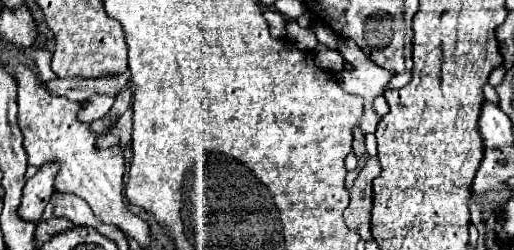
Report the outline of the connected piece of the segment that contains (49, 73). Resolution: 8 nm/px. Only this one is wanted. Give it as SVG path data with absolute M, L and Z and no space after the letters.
M29 48L23 52L25 56L29 56L31 60L35 60L37 68L39 68L39 74L41 74L41 80L47 82L47 80L55 80L55 72L51 70L51 54L47 50L39 50L39 48Z

